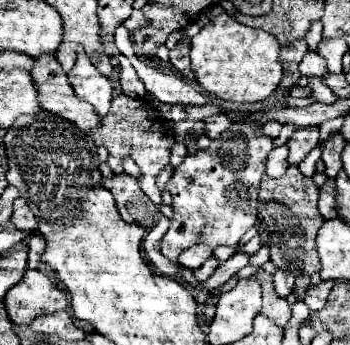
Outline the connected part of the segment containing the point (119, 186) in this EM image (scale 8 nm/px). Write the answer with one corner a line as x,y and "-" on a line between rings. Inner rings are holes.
117,173
111,179
103,179
103,187
113,193
117,209
127,223
139,223
141,227
149,229
159,221
159,207
153,205
151,199
139,189
139,181
135,177

